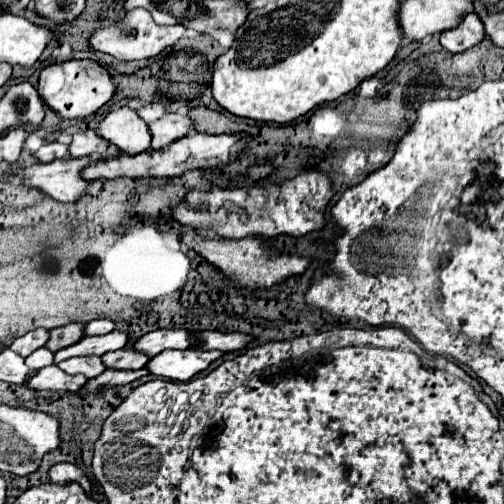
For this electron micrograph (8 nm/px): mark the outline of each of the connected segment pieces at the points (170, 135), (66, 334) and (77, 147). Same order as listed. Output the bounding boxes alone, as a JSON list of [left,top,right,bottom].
[[149,112,195,150],[45,324,83,352],[69,130,111,156]]

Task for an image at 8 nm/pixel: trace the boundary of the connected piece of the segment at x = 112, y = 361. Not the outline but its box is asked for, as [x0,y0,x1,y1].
[101,348,149,370]

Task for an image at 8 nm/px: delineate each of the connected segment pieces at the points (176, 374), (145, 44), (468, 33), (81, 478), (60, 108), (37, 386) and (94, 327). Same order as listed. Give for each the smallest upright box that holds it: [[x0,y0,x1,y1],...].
[[145,350,223,382],[89,8,185,60],[441,12,485,52],[49,462,91,494],[37,60,117,118],[23,364,87,392],[85,320,115,334]]

